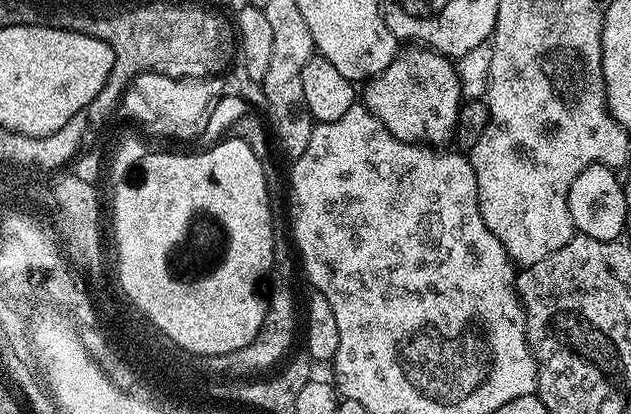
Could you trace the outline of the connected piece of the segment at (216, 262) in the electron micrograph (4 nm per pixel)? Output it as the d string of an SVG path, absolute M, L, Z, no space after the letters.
M236 139L228 140L212 149L204 148L192 157L147 157L147 161L143 161L143 166L130 179L118 182L120 185L115 189L115 206L111 209L111 221L115 224L113 243L117 252L123 253L123 286L131 292L131 304L185 352L201 356L225 355L237 351L251 342L257 331L261 331L261 323L267 314L267 302L264 294L259 294L259 284L277 254L270 215L270 192L266 187L267 173L248 144Z

